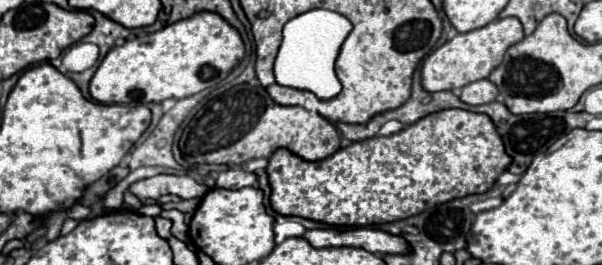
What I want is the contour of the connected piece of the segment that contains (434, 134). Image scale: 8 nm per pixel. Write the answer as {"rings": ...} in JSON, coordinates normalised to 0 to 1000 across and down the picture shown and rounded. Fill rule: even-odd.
{"rings":[[[746,408],[693,453],[659,506],[620,513],[586,536],[576,558],[566,558],[556,581],[527,611],[503,604],[477,558],[463,558],[447,596],[444,657],[450,694],[450,785],[460,808],[500,815],[550,853],[590,860],[669,830],[756,747],[802,732],[822,694],[826,664],[846,634],[846,619],[849,589],[839,574],[836,528],[809,430]]]}

